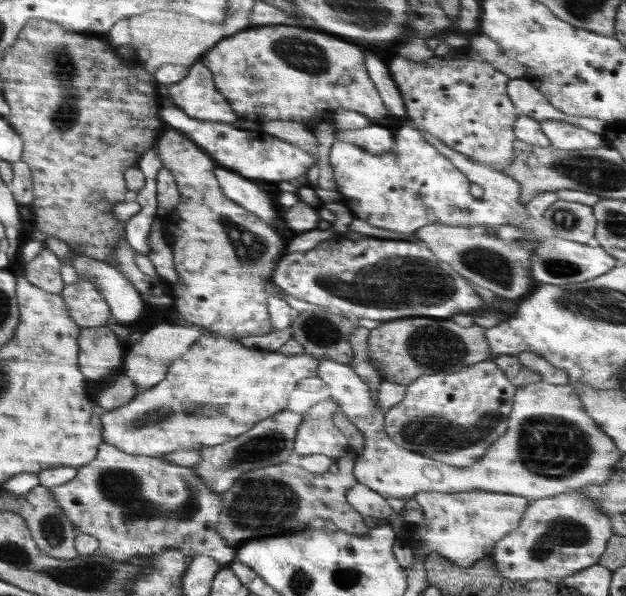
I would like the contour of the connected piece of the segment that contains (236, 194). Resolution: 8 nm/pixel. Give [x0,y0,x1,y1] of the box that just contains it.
[214,169,276,223]

